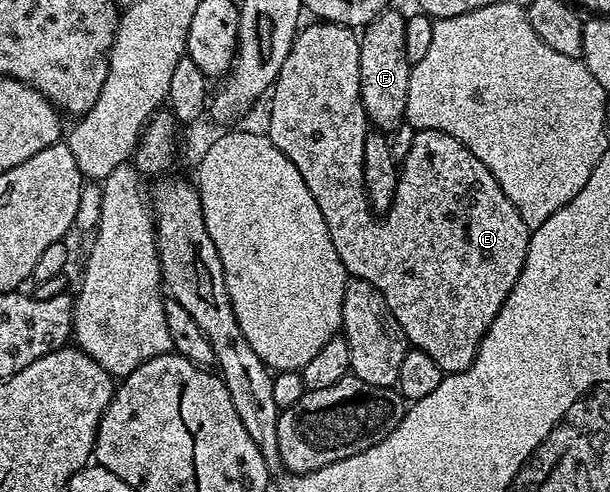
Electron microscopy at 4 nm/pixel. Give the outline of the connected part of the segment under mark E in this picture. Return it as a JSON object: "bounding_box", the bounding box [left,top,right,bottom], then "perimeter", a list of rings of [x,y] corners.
{"bounding_box":[266,22,531,374],"perimeter":[[[311,22],[308,28],[307,25],[300,27],[299,31],[295,33],[295,41],[291,43],[291,49],[285,58],[285,62],[281,62],[281,70],[269,92],[270,100],[271,117],[267,120],[266,135],[271,137],[271,141],[277,146],[277,150],[281,150],[281,154],[285,154],[289,158],[289,162],[293,162],[293,166],[297,166],[297,170],[301,170],[301,178],[305,178],[305,186],[309,186],[321,214],[327,219],[333,250],[337,250],[337,254],[343,265],[347,267],[348,273],[354,279],[369,282],[373,286],[377,286],[377,290],[381,290],[381,298],[385,298],[393,318],[397,318],[397,322],[411,348],[429,354],[429,358],[433,358],[433,362],[437,362],[437,366],[441,366],[441,370],[445,374],[463,372],[473,362],[479,344],[483,341],[483,335],[489,330],[493,318],[497,318],[509,290],[513,290],[513,286],[523,269],[525,254],[531,241],[531,232],[526,222],[521,218],[521,214],[517,214],[517,206],[513,206],[513,202],[509,202],[509,198],[505,198],[497,178],[493,178],[493,174],[489,174],[485,162],[473,158],[473,154],[469,150],[465,150],[465,146],[461,146],[461,142],[457,142],[457,138],[449,138],[449,134],[445,134],[436,128],[425,128],[416,131],[412,149],[409,150],[409,154],[400,165],[395,201],[392,202],[392,206],[386,215],[377,218],[367,204],[366,192],[363,189],[363,159],[365,158],[365,140],[369,125],[361,102],[359,36],[343,24]]]}

